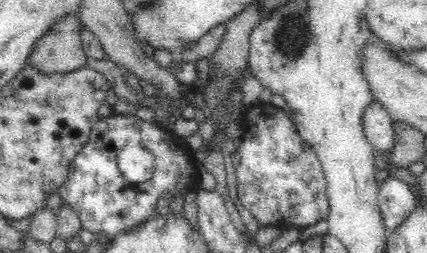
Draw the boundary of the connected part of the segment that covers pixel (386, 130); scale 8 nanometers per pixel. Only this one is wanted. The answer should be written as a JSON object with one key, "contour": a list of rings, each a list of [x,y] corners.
{"contour":[[[375,101],[364,110],[363,128],[366,139],[373,145],[375,153],[386,153],[395,144],[394,119],[389,111]]]}

